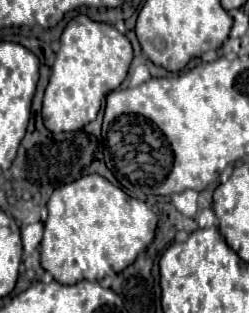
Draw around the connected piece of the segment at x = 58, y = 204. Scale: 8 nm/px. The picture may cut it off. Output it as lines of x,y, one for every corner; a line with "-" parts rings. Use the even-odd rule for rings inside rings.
85,175
73,183
55,189
47,203
47,209
49,215
41,241
41,265
55,277
55,281
63,285
73,285
81,279
101,281
103,277
113,274
113,271
123,271
137,259
141,251
145,251
145,247
155,237
157,215
153,209
146,202
129,197
122,188
109,183
101,175

